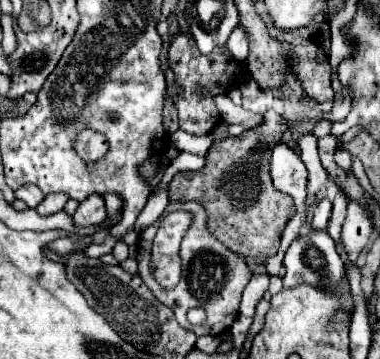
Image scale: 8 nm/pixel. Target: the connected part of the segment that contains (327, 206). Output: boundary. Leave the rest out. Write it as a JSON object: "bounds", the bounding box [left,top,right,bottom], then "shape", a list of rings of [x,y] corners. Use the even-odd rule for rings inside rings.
{"bounds":[311,197,333,229],"shape":[[[325,197],[319,201],[319,205],[315,207],[313,211],[313,219],[311,219],[311,225],[317,227],[317,229],[327,229],[329,227],[329,217],[331,217],[331,209],[333,209],[333,203]]]}

